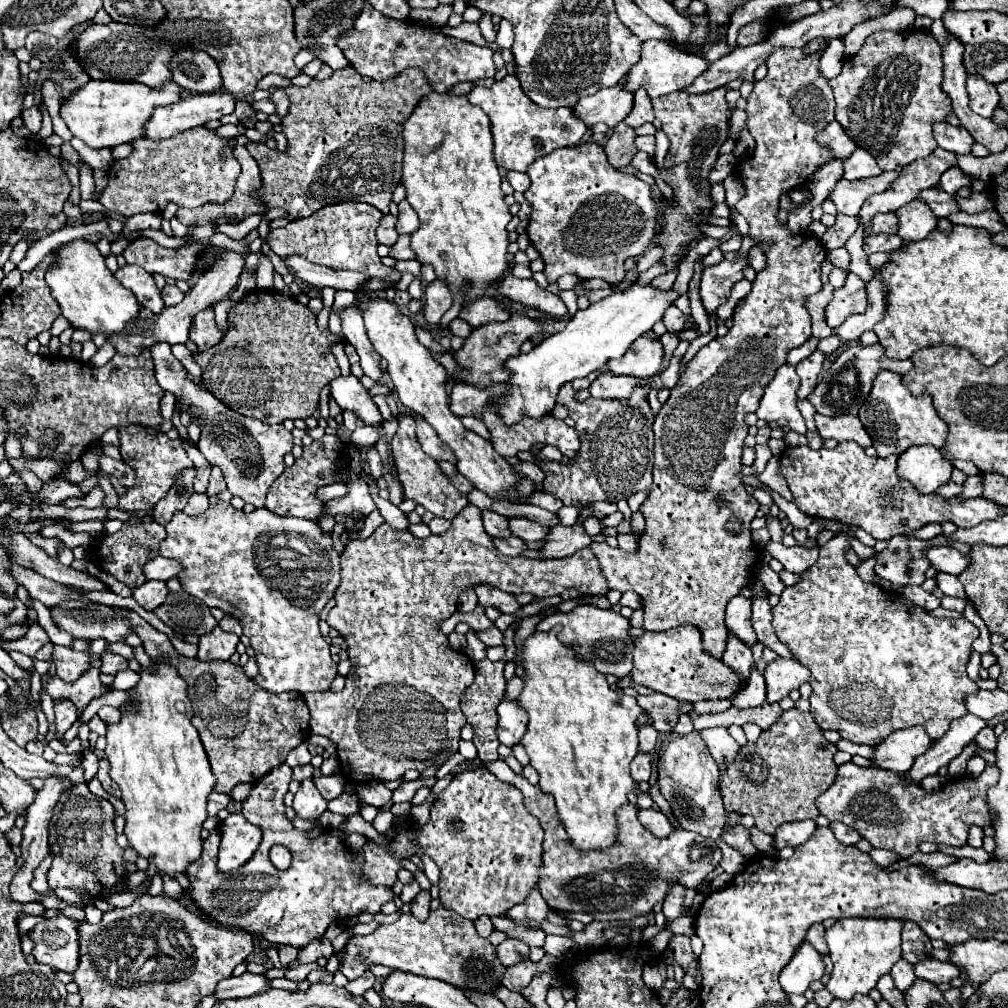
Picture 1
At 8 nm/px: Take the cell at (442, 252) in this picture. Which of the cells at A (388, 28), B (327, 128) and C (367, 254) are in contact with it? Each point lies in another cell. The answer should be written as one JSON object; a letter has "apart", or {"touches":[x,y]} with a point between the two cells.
{"A":{"touches":[438,92]},"B":{"touches":[401,135]},"C":"apart"}

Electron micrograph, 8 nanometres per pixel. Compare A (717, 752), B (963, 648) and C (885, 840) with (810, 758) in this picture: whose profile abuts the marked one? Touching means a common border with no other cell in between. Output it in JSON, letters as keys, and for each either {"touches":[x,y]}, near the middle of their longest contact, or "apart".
{"A":{"touches":[733,761]},"B":{"touches":[815,721]},"C":{"touches":[824,792]}}

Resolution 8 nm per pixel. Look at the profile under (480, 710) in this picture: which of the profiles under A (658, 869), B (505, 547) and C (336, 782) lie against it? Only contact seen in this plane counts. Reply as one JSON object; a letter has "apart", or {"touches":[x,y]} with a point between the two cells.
{"A":{"touches":[491,761]},"B":"apart","C":"apart"}

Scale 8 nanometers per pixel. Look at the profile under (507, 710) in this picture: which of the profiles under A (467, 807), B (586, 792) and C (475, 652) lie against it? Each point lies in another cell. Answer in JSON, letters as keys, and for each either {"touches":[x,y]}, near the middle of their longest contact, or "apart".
{"A":"apart","B":{"touches":[527,721]},"C":"apart"}

